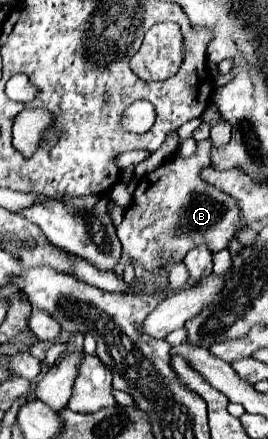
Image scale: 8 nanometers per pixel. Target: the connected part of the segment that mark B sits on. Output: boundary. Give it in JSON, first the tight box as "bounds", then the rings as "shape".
{"bounds":[113,139,243,279],"shape":[[[207,139],[197,143],[191,157],[175,157],[139,181],[133,203],[117,229],[123,243],[123,259],[113,273],[119,279],[123,279],[125,265],[133,261],[139,261],[149,273],[159,273],[165,261],[169,261],[169,265],[179,263],[187,251],[197,245],[207,245],[213,253],[221,251],[235,237],[237,229],[243,227],[243,223],[239,223],[239,211],[235,211],[235,201],[199,179],[199,171],[209,165],[209,153],[211,141]]]}

